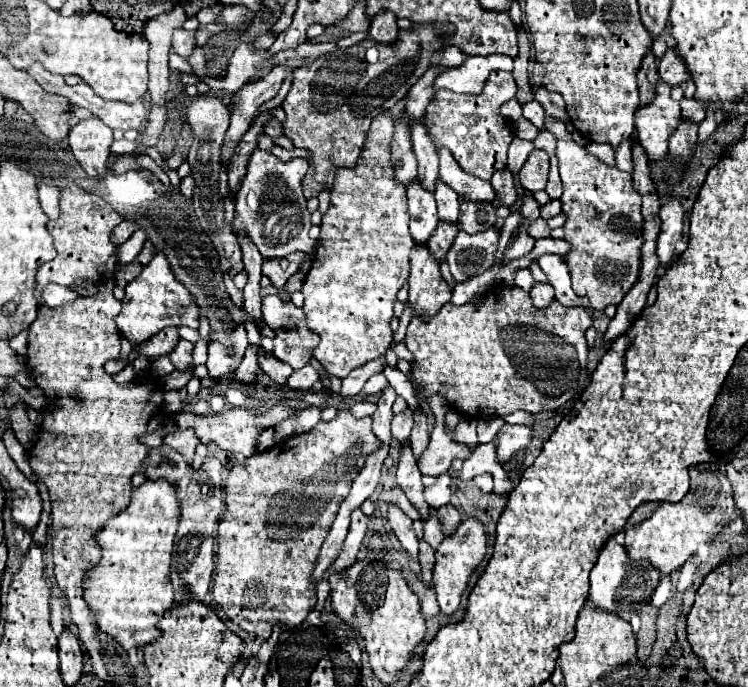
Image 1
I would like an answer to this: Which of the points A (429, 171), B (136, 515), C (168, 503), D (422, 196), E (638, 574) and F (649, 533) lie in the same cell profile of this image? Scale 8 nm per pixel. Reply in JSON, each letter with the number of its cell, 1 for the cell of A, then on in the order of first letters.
{"A":1,"B":2,"C":2,"D":3,"E":4,"F":5}

